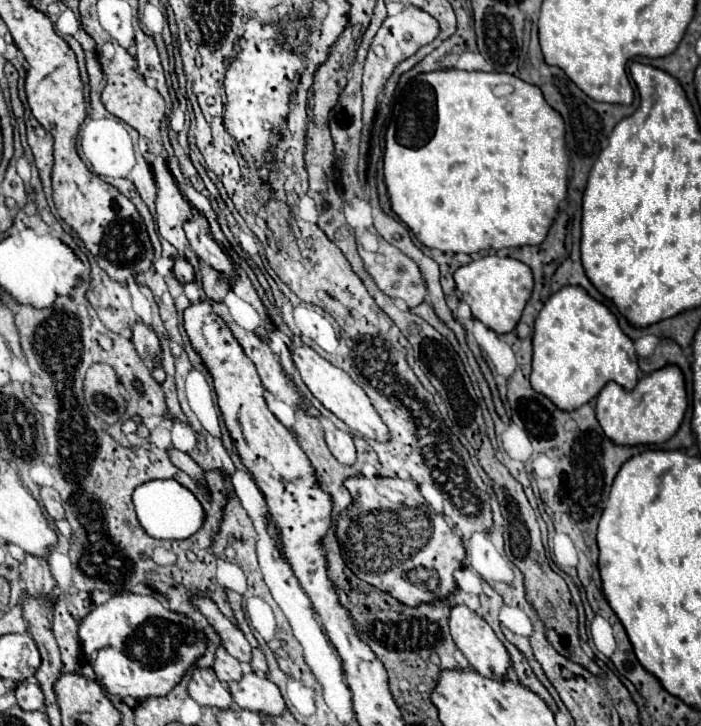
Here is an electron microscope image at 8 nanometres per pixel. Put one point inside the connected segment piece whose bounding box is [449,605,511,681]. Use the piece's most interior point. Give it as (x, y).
(486, 654)

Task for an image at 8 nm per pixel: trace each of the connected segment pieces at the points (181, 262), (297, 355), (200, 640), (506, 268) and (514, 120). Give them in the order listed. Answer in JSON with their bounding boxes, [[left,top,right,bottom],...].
[[173,259,195,283],[293,345,389,441],[79,593,207,699],[453,253,533,335],[383,69,569,253]]

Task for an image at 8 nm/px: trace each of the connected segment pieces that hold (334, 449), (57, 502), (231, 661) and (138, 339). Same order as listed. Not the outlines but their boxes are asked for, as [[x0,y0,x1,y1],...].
[[325,429,357,465],[41,487,65,519],[213,647,243,683],[131,323,161,367]]

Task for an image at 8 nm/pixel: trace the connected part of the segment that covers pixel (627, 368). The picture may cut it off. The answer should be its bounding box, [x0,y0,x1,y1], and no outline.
[531,285,639,409]

